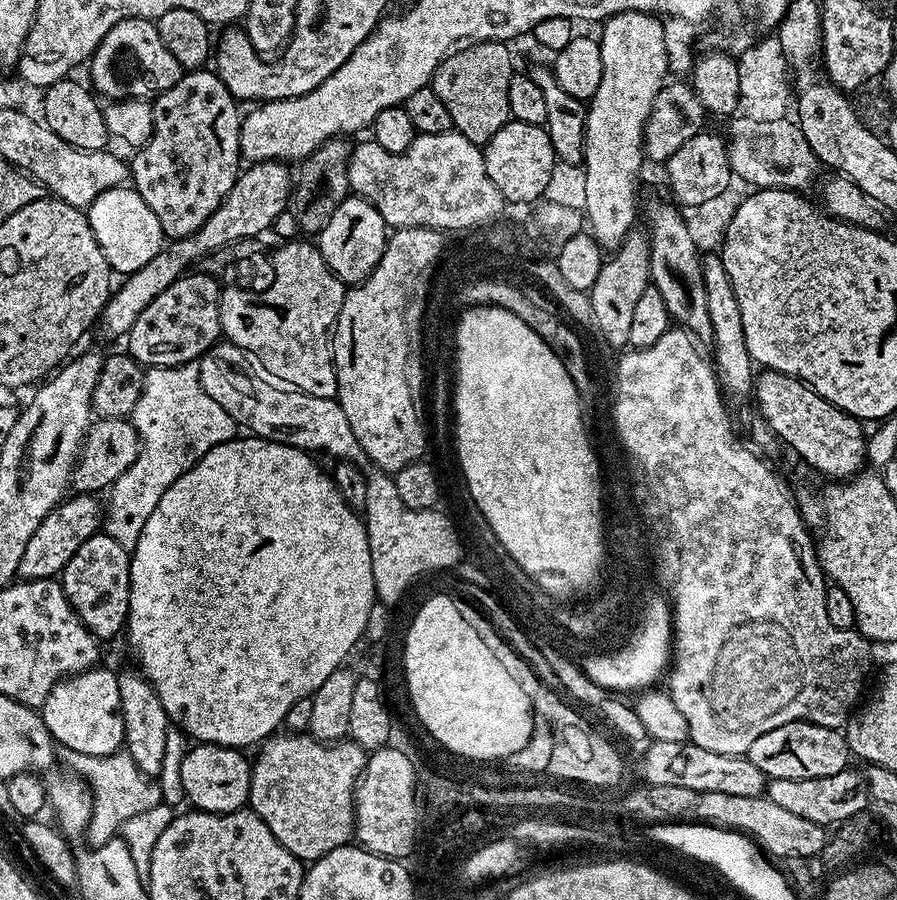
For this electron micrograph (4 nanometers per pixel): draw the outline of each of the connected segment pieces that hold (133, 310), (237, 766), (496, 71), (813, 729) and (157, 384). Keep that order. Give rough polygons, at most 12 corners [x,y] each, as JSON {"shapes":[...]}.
{"shapes":[[[289,165],[245,167],[193,234],[169,241],[104,305],[108,336],[226,245],[268,232],[292,194]],[[189,747],[187,803],[201,812],[248,804],[252,765],[239,748]],[[513,49],[453,51],[430,86],[470,142],[510,119]],[[805,720],[766,730],[747,758],[768,780],[849,767],[839,728]],[[193,362],[148,368],[103,535],[134,549],[162,494],[238,426]]]}

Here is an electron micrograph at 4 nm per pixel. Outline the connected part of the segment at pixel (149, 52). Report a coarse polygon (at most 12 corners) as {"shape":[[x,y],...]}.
{"shape":[[123,19],[88,67],[107,99],[155,99],[184,69],[155,23]]}

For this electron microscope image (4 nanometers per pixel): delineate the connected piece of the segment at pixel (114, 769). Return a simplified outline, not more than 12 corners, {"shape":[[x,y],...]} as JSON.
{"shape":[[125,749],[56,759],[92,793],[84,835],[104,848],[132,816],[163,803]]}

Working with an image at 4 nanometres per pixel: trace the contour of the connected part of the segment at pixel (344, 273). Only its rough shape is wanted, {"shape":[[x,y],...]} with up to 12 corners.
{"shape":[[349,194],[319,232],[320,257],[355,286],[378,266],[390,229]]}

